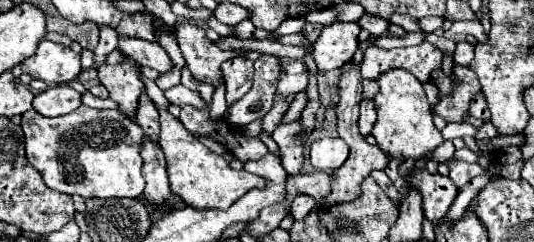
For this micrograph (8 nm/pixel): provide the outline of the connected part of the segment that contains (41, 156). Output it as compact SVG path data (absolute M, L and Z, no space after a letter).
M81 105L67 115L51 119L31 109L21 115L21 129L25 133L27 161L41 173L49 189L85 199L135 199L143 193L145 179L141 175L143 161L139 155L143 129L123 113Z

